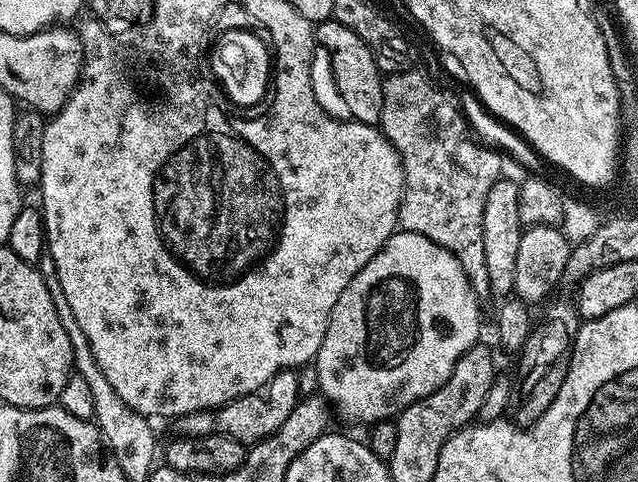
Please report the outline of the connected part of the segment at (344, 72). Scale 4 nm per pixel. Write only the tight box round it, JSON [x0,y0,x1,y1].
[314,19,383,125]

